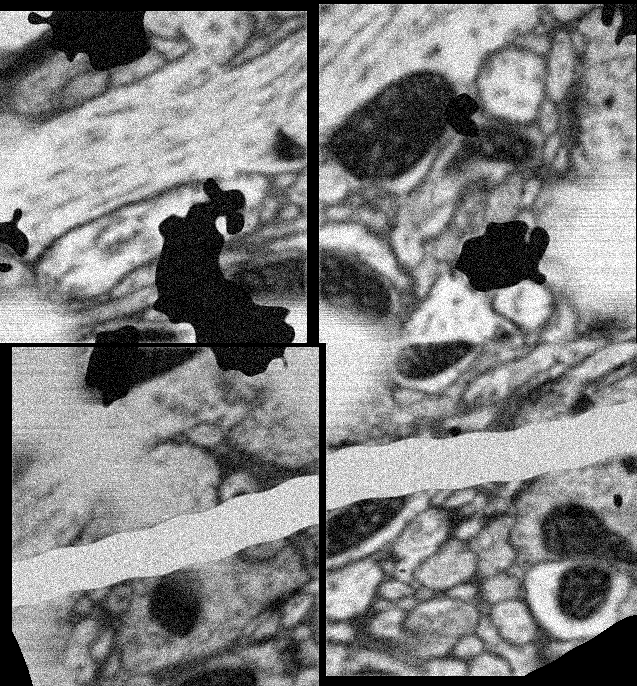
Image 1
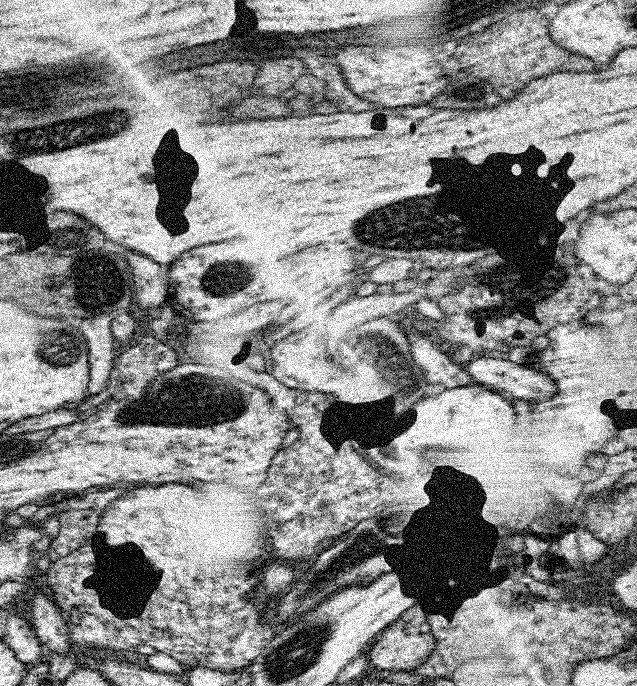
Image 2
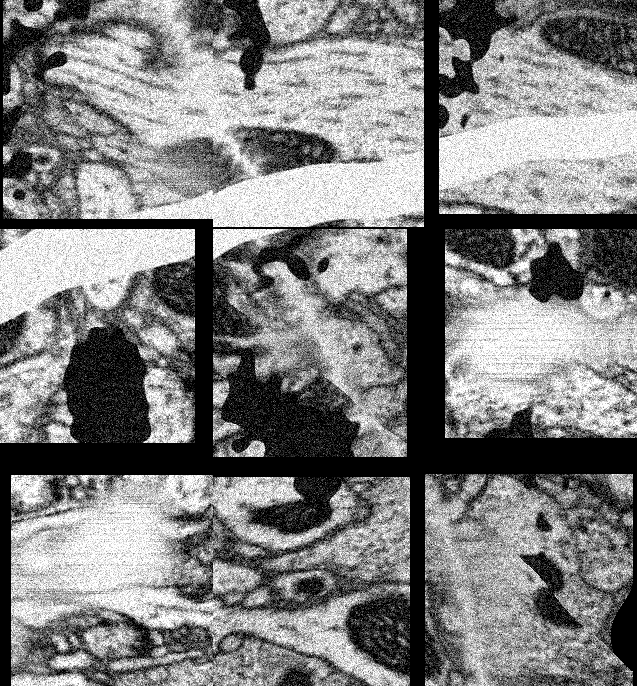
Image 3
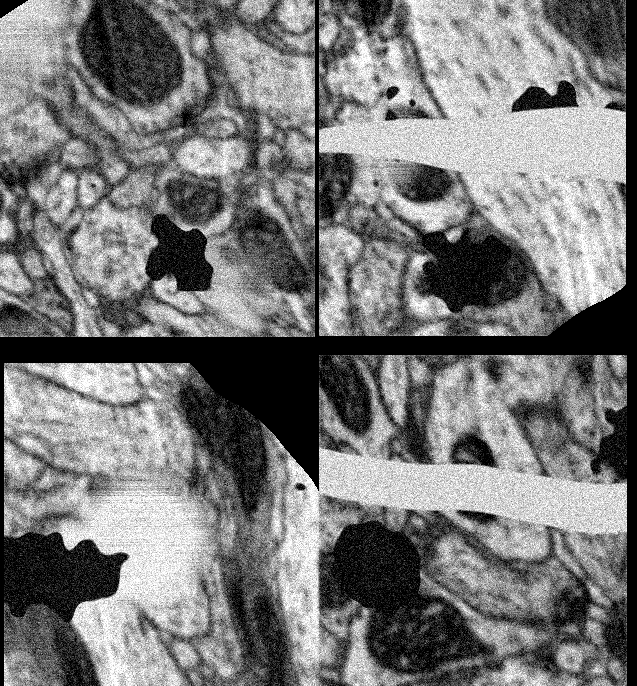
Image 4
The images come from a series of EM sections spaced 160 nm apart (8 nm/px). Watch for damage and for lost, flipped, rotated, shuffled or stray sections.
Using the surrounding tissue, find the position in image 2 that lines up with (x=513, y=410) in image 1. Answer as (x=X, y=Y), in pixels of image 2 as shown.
(x=515, y=551)

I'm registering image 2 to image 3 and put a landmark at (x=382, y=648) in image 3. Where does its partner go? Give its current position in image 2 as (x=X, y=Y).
(x=343, y=617)

